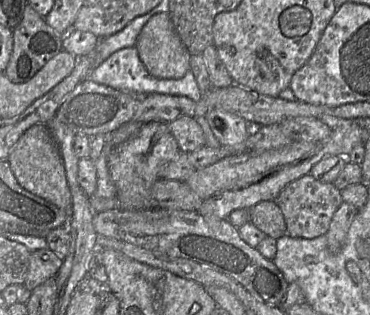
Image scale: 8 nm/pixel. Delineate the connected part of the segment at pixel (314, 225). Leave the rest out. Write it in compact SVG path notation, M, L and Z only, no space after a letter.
M307 174L286 186L274 202L284 216L287 235L294 238L313 239L326 234L343 200L341 191L332 183L323 183Z

